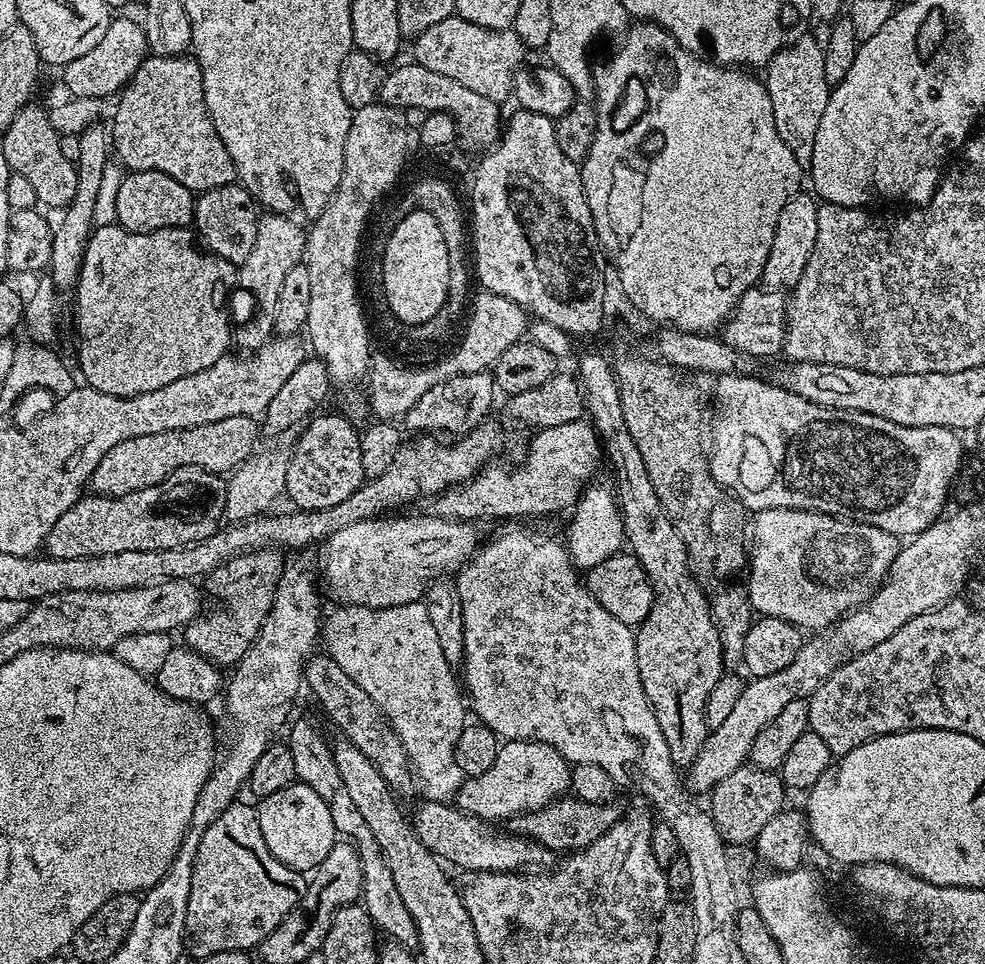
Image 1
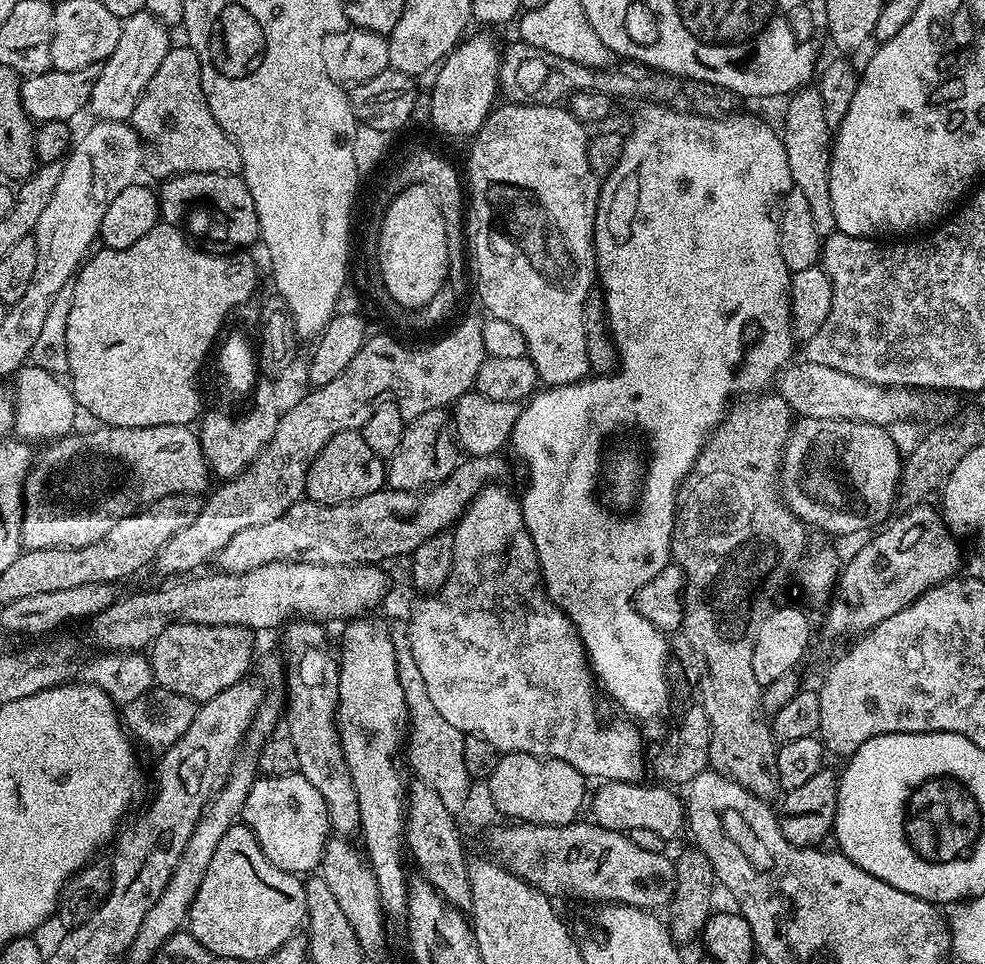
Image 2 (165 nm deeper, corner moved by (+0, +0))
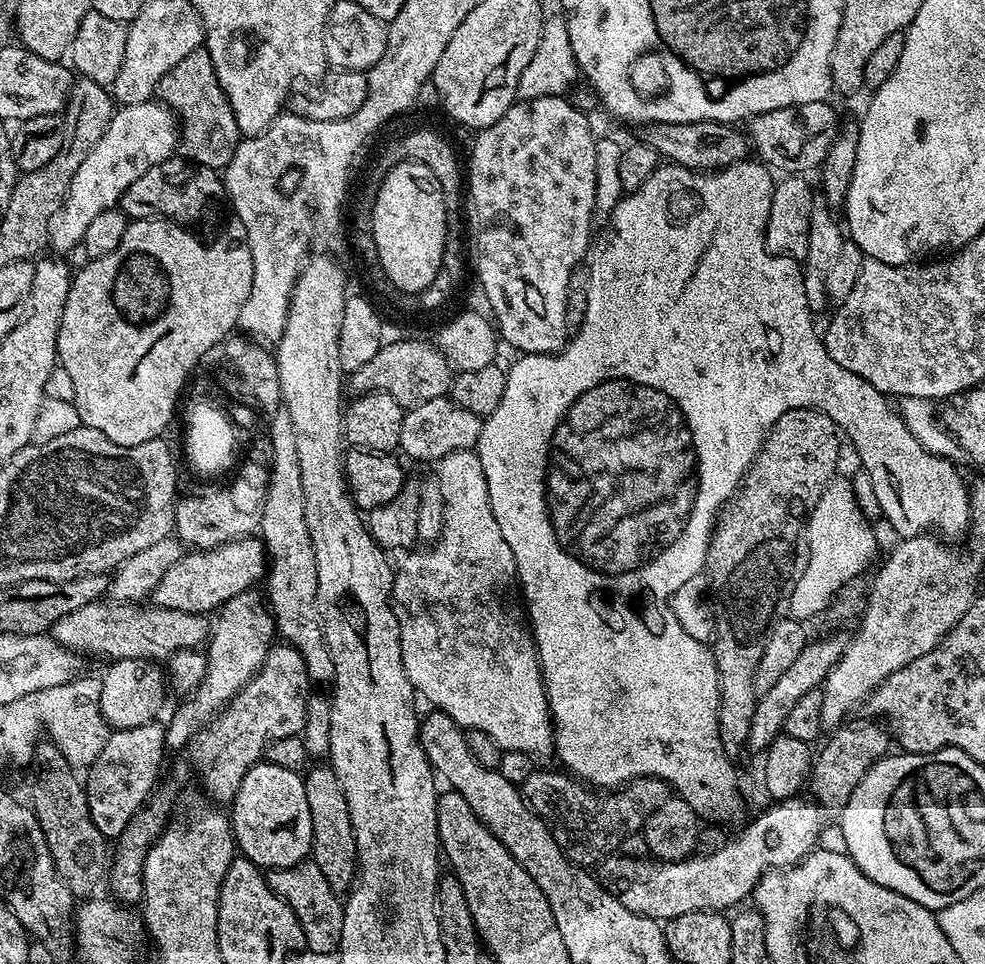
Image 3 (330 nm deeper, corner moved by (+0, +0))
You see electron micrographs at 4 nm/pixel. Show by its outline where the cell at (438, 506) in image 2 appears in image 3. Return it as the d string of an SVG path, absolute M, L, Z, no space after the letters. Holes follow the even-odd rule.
M255 535L231 540L217 548L192 550L182 557L158 582L151 599L157 608L212 614L238 594L249 591L266 576L266 549Z

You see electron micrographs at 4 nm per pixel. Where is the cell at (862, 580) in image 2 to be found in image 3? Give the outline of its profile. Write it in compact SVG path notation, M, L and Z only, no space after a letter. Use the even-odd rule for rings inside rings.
M832 630L827 634L829 636L824 636L821 640L813 639L805 644L802 654L794 658L793 664L785 670L782 678L778 678L778 682L774 682L770 690L759 693L754 710L754 722L750 722L750 734L746 745L749 753L752 751L763 754L772 745L776 737L783 733L786 714L790 714L790 709L806 695L806 690L820 688L830 670L834 670L834 666L842 658L850 639L849 633L844 630Z

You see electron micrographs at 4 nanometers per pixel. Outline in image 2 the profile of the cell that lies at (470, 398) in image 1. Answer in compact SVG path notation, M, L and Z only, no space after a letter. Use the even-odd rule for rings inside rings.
M435 408L434 410L426 410L426 414L418 414L418 418L407 421L404 429L404 437L398 446L398 450L387 461L386 464L386 484L387 487L398 490L399 492L415 492L427 490L434 484L441 484L452 471L456 469L458 463L458 445L451 435L440 436L440 431L444 427L449 427L450 416L443 408Z

